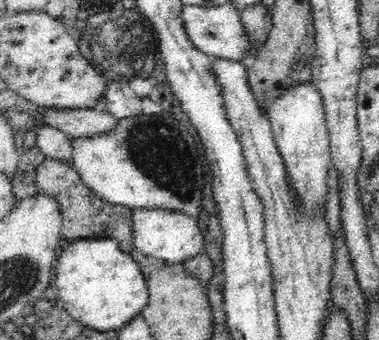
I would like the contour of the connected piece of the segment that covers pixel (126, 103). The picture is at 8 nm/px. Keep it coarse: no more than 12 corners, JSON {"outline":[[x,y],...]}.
{"outline":[[108,81],[101,109],[118,119],[143,114],[128,81]]}

